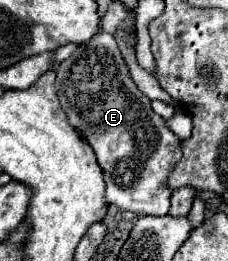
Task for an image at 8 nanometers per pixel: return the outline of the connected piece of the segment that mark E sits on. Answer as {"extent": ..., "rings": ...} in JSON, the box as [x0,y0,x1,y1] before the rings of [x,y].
{"extent":[55,30,181,216],"rings":[[[101,30],[93,40],[77,46],[71,58],[59,66],[55,90],[69,124],[81,132],[97,156],[105,178],[107,202],[121,210],[165,216],[173,192],[165,188],[165,176],[181,158],[181,142],[165,126],[165,120],[151,110],[149,98],[131,80],[113,36]]]}

